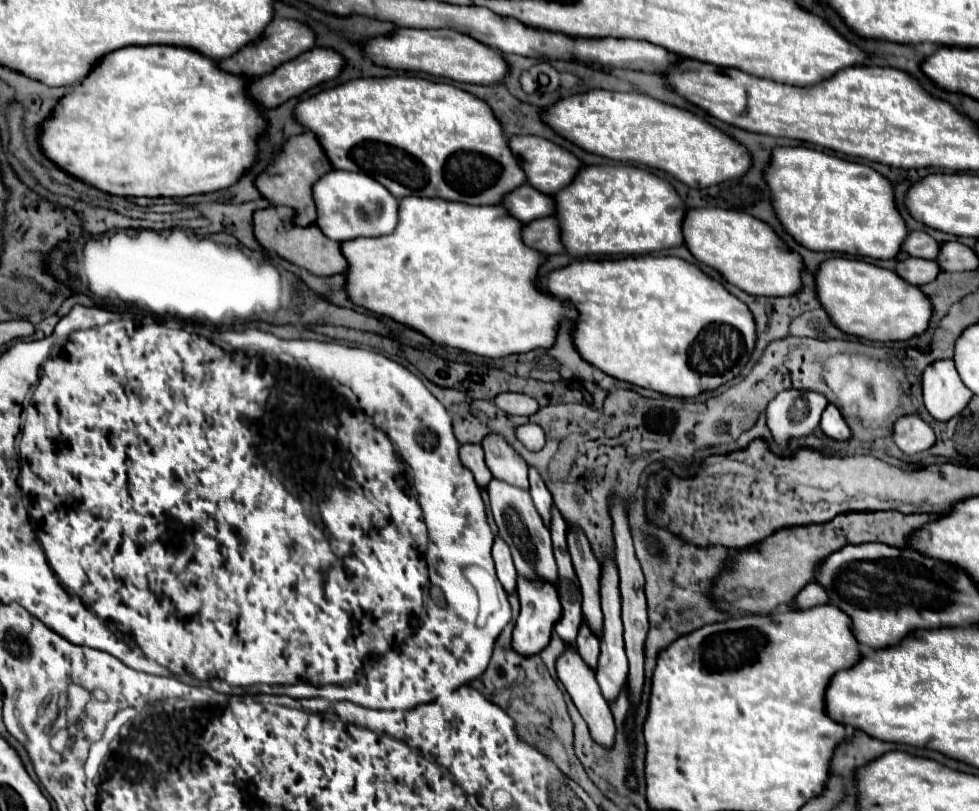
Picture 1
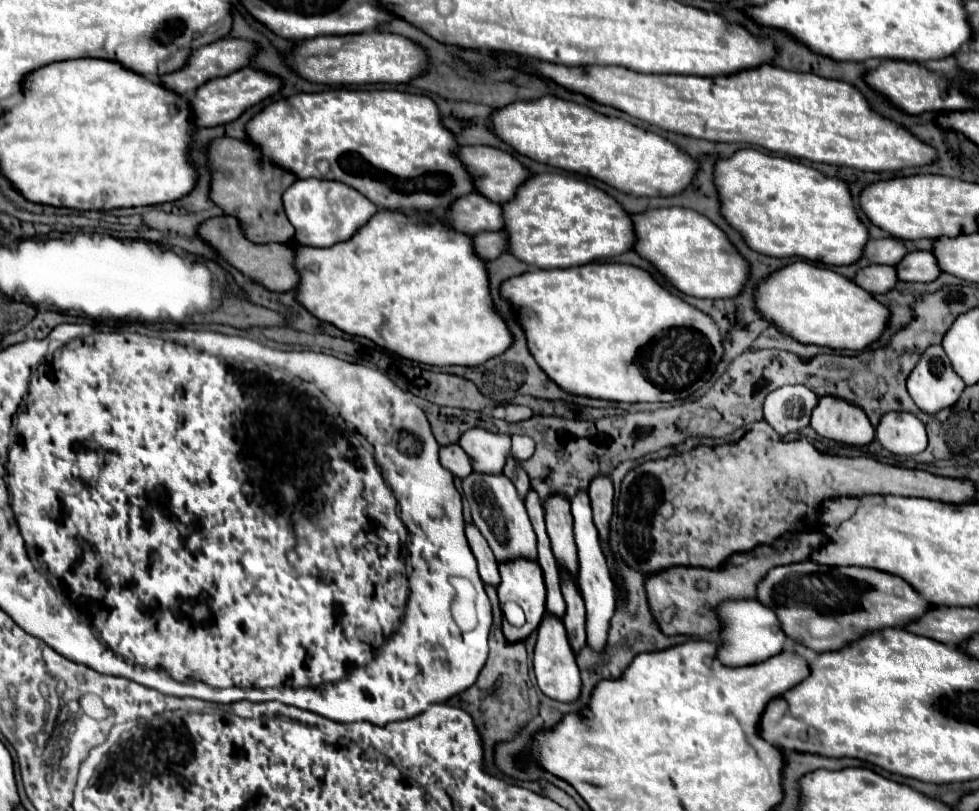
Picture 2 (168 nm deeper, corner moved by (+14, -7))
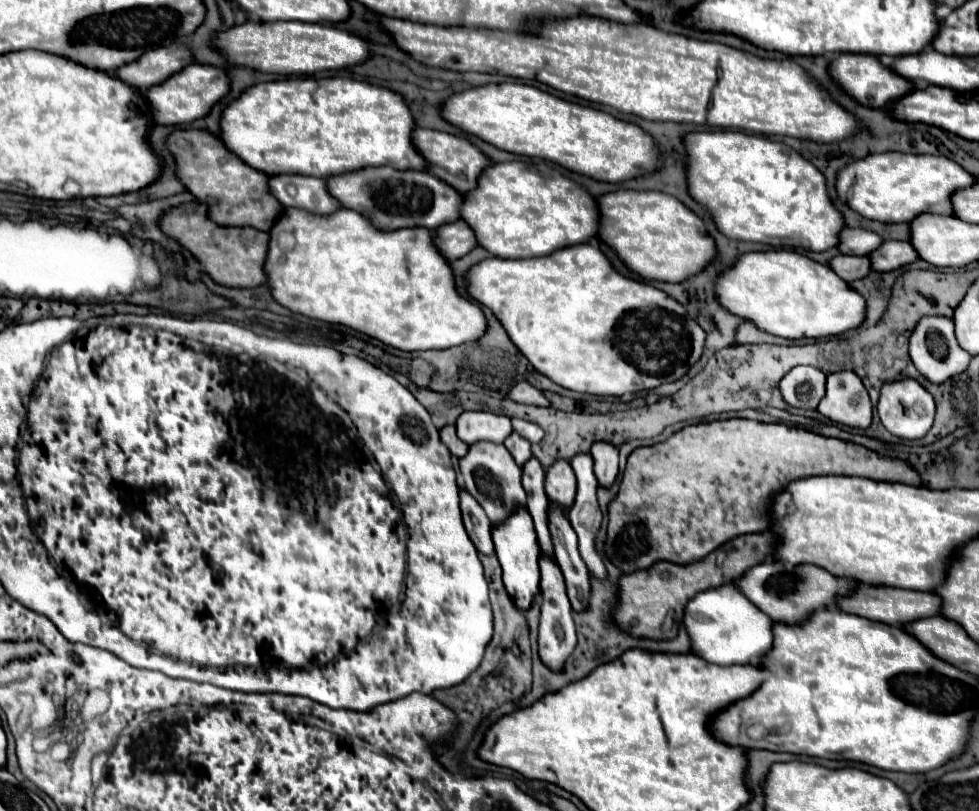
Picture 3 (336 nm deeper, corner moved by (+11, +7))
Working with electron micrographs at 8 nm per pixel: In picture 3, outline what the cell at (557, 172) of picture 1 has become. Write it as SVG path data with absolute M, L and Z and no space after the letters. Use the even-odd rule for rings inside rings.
M418 128L414 138L416 138L416 148L430 162L430 172L460 192L476 190L480 174L492 164L492 160L480 148L476 148L470 140L466 140L462 136L454 136L448 132L436 132L436 130L428 130L428 128Z

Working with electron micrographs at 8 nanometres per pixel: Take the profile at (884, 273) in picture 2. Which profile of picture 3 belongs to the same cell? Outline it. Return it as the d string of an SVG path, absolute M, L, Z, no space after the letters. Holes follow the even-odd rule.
M840 254L840 256L830 260L830 266L846 282L866 278L868 272L872 272L872 262L868 256L844 256L844 254Z

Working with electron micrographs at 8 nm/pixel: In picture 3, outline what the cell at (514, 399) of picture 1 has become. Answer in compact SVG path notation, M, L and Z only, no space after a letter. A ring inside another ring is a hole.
M520 382L516 384L508 396L508 400L512 402L518 402L518 404L534 404L534 406L550 406L548 400L544 398L544 394L540 390L536 390L534 386L530 386L528 382Z

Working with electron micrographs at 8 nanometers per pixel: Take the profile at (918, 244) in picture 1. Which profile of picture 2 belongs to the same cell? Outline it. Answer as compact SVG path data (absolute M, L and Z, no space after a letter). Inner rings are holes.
M883 238L883 240L869 240L863 248L863 258L867 258L871 264L889 264L895 266L907 250L903 244L895 238Z

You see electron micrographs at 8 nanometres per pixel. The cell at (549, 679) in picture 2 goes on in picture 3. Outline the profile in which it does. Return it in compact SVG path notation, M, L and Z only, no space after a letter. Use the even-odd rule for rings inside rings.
M542 554L542 560L540 560L540 574L542 574L542 578L540 578L540 594L542 594L542 616L540 616L540 632L538 632L538 654L540 654L540 660L544 662L544 666L546 666L548 670L552 670L552 672L560 672L560 670L564 668L564 662L570 658L572 650L576 648L576 630L574 630L574 620L572 620L572 608L570 608L570 600L568 600L568 596L566 596L566 586L564 586L564 578L562 578L562 572L560 572L560 568L558 568L558 566L552 566L552 562L548 562L548 558L544 558L544 554Z

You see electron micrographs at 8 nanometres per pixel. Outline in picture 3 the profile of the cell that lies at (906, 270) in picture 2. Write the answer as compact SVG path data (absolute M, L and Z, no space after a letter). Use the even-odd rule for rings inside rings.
M890 240L890 242L884 242L878 250L874 250L870 254L870 260L872 260L872 270L890 272L890 270L898 270L906 264L920 260L920 256L910 242Z

